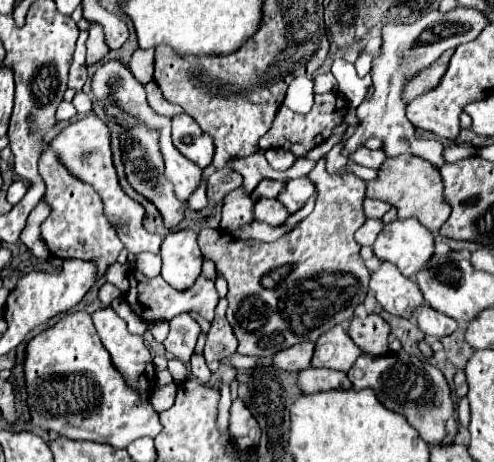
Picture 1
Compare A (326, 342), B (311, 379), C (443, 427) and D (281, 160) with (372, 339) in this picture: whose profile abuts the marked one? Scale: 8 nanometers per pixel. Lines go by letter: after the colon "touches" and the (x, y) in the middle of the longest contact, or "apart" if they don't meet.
A: touches (353, 342)
B: apart
C: touches (374, 355)
D: apart

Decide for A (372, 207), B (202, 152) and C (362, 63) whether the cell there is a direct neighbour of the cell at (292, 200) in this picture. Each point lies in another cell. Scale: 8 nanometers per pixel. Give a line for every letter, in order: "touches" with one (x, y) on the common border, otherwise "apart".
A: apart
B: apart
C: apart

